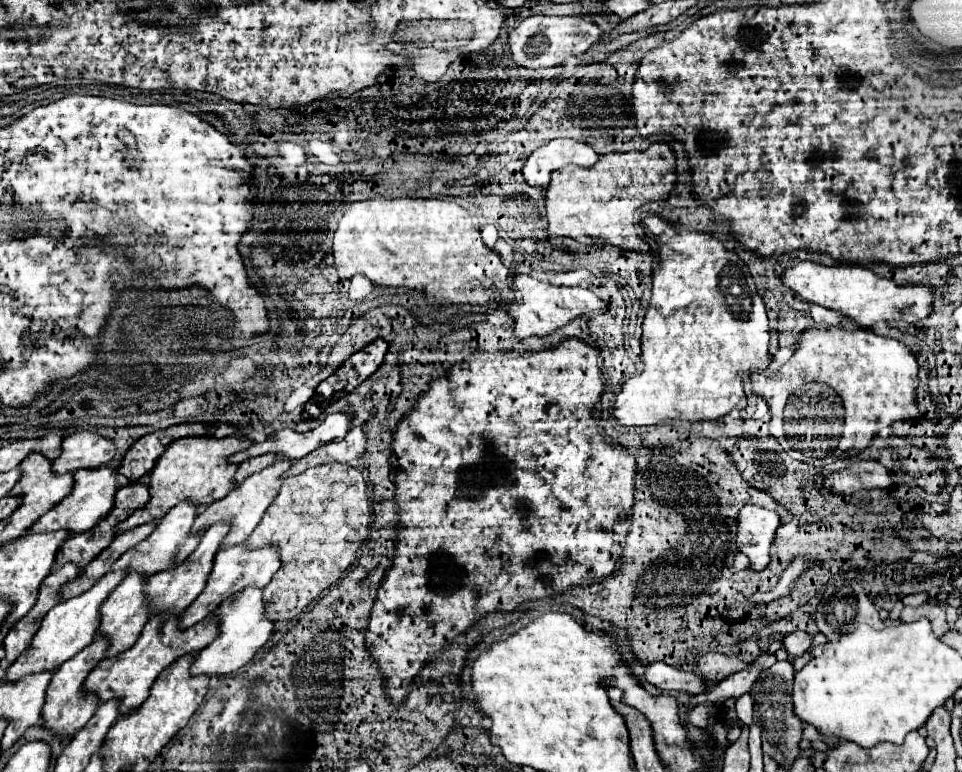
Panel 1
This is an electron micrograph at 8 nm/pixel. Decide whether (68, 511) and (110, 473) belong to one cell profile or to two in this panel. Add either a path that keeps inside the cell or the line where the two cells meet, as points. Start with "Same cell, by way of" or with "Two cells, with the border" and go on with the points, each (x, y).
Same cell, by way of (86, 489)

